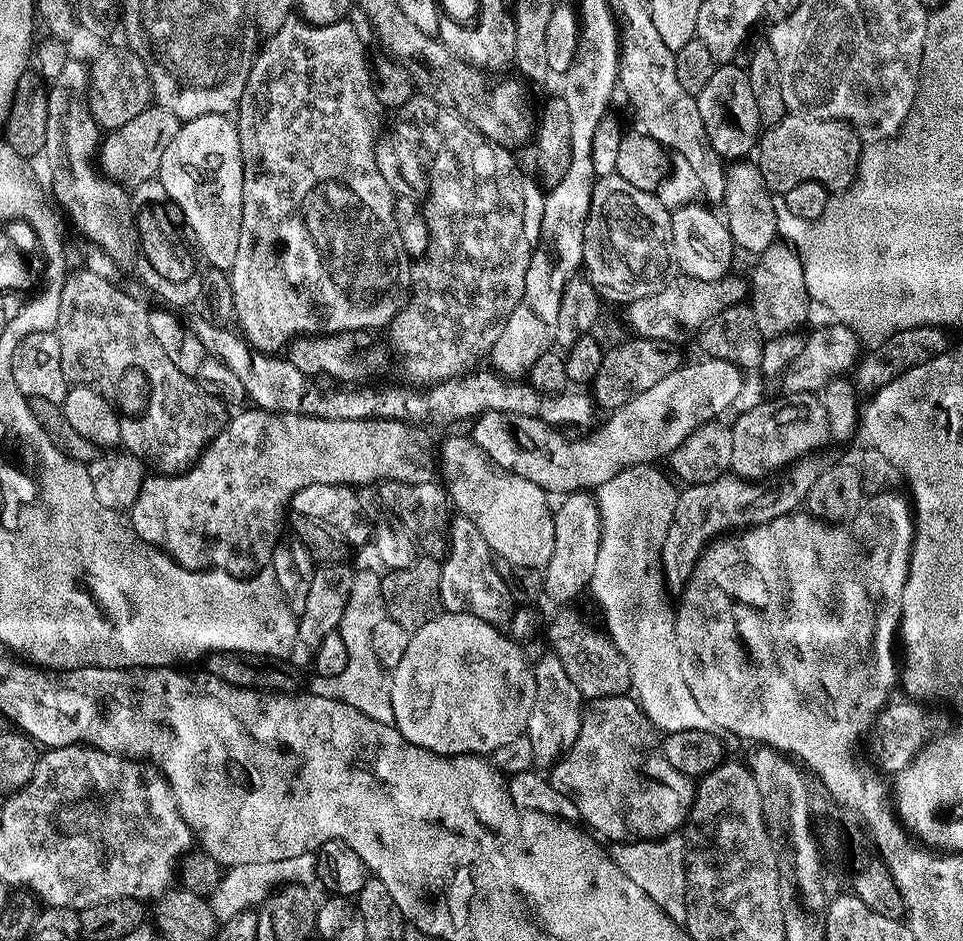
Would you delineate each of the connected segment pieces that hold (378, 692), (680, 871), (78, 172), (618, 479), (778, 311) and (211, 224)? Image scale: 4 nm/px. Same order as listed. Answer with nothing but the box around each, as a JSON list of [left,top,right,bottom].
[[310,579,394,724],[610,834,686,925],[46,58,126,233],[590,464,706,734],[750,242,810,338],[158,114,241,269]]

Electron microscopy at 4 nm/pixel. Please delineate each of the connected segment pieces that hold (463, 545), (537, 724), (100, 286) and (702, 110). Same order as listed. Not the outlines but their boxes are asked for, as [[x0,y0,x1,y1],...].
[[439,514,514,626],[526,654,582,770],[54,270,222,474],[695,66,762,162]]

